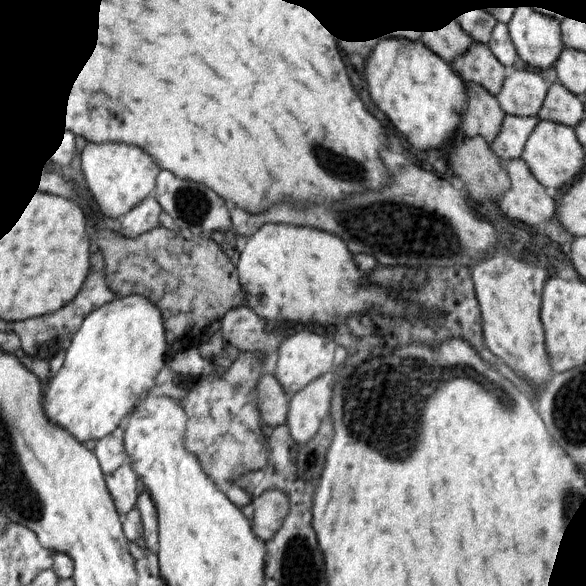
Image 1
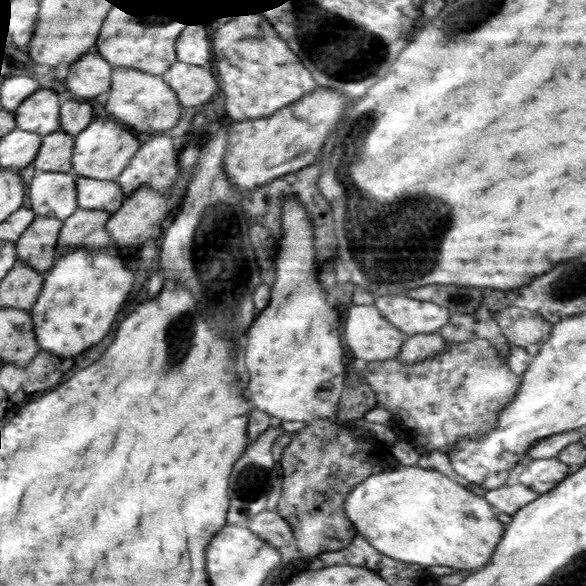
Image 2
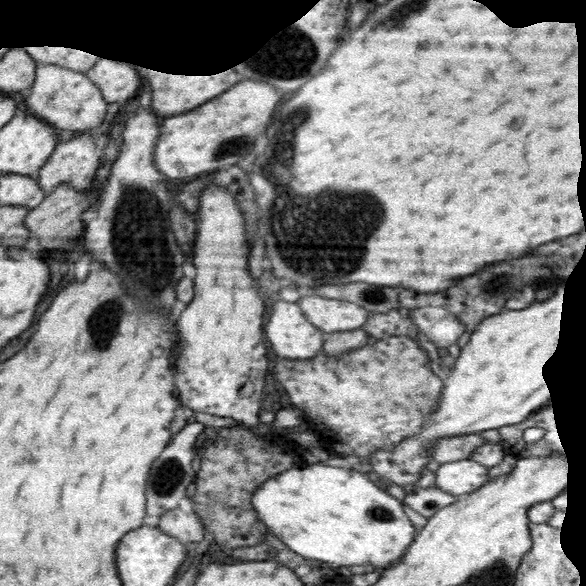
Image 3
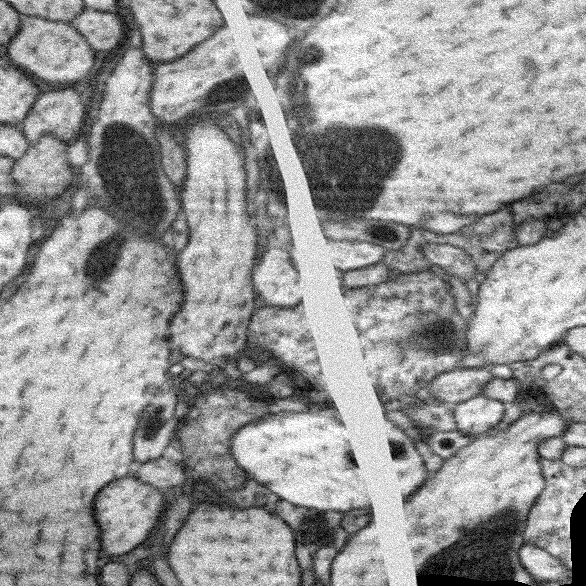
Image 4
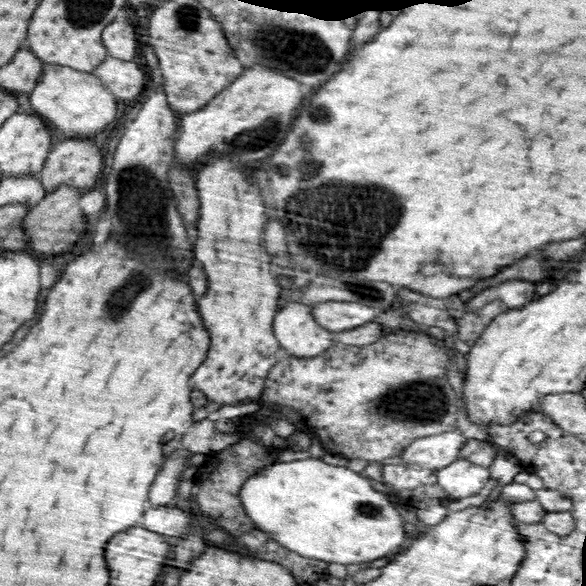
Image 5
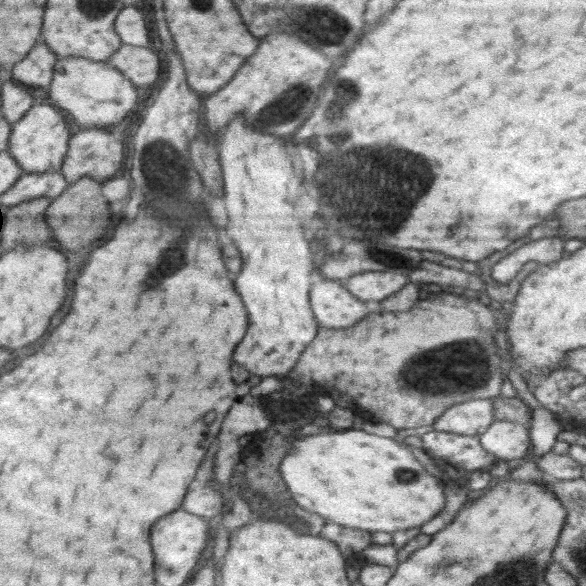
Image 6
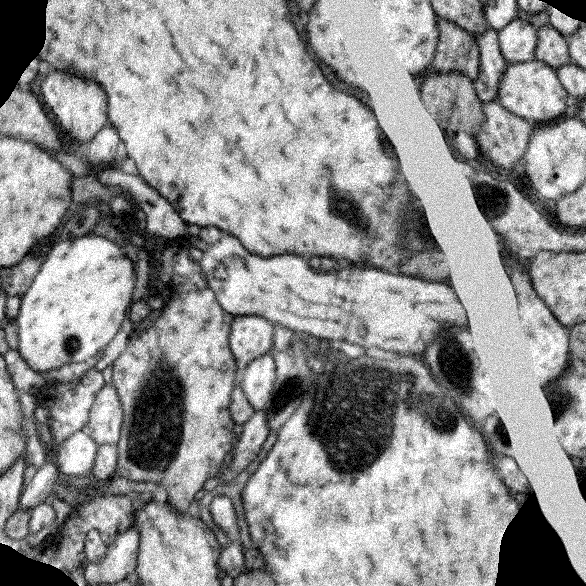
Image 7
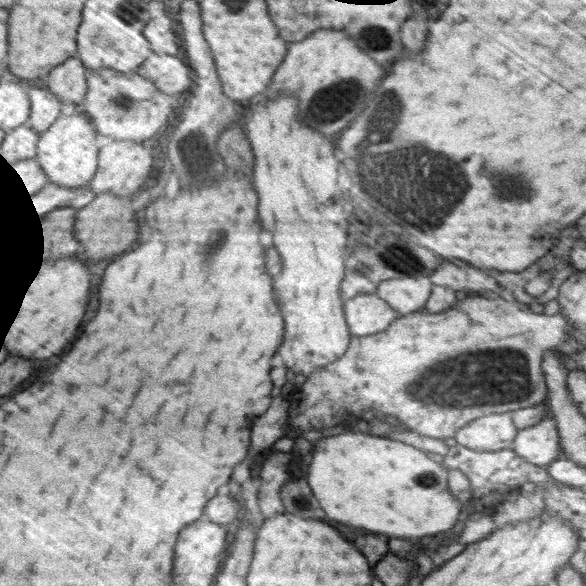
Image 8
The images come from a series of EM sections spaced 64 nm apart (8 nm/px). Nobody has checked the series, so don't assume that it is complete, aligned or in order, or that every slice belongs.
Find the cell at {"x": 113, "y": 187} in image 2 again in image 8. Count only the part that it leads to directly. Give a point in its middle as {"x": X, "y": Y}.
{"x": 51, "y": 197}

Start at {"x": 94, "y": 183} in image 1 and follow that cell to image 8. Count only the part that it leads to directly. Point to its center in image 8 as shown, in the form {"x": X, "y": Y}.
{"x": 200, "y": 547}

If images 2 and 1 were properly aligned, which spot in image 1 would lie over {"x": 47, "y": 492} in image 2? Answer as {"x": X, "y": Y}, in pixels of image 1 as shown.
{"x": 236, "y": 6}

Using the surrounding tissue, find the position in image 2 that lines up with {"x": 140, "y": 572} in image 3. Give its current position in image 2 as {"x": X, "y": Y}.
{"x": 226, "y": 577}

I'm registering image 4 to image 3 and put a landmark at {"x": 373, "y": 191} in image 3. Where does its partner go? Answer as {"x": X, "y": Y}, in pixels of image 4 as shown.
{"x": 383, "y": 132}

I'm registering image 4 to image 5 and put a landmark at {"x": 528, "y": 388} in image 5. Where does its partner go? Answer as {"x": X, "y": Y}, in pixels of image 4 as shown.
{"x": 544, "y": 321}

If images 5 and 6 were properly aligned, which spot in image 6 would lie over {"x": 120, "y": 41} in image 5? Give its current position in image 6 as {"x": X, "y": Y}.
{"x": 136, "y": 25}

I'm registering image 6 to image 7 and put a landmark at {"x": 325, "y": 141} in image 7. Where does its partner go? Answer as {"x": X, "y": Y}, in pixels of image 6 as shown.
{"x": 120, "y": 294}

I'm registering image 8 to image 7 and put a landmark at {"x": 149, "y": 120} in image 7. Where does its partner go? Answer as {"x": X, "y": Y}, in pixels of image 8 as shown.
{"x": 188, "y": 475}

